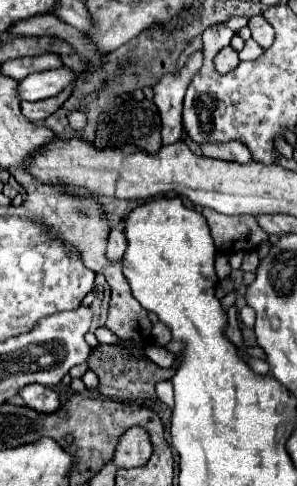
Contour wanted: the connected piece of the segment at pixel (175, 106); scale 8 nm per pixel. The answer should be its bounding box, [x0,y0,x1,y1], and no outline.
[154,51,202,145]

